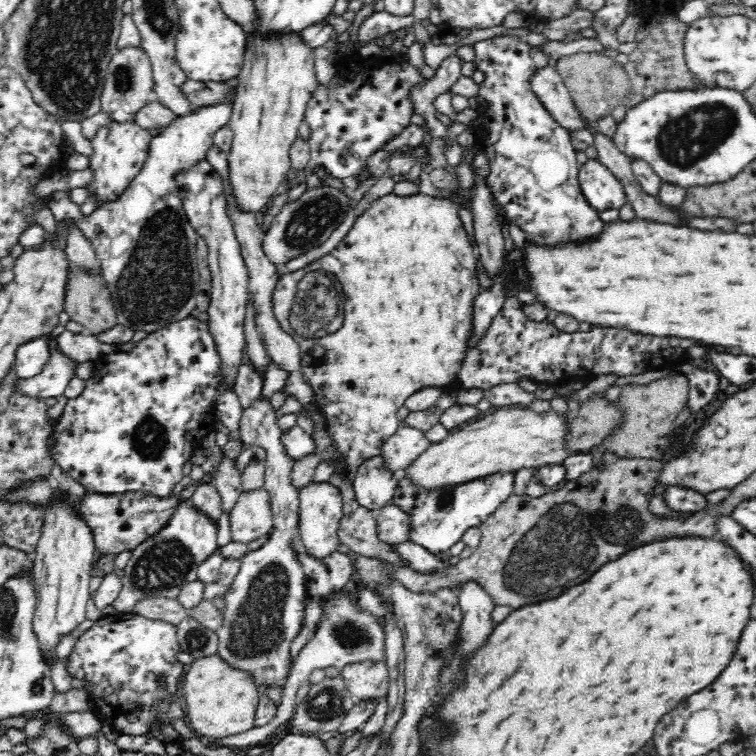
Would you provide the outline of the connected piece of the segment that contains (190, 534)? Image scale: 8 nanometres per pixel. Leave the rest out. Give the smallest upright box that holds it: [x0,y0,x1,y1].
[112,501,220,612]

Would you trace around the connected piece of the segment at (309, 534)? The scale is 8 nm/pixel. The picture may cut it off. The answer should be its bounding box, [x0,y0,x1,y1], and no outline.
[299,482,345,562]

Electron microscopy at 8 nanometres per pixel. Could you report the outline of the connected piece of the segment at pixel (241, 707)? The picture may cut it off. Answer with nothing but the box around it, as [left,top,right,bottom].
[179,655,259,738]

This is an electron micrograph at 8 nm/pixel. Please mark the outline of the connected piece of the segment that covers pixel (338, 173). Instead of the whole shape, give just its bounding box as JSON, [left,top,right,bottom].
[301,61,423,190]

